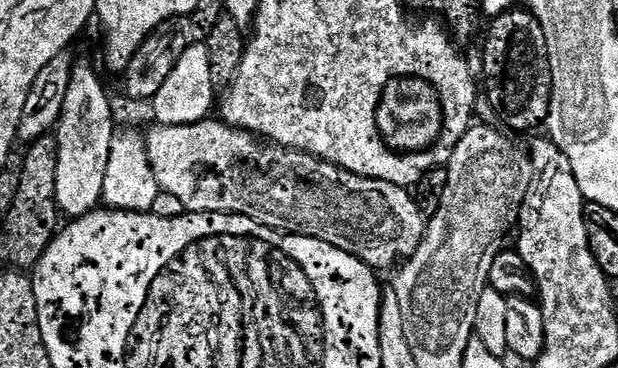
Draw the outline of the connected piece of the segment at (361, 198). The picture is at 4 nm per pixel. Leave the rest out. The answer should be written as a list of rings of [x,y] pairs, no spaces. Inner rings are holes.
[[[205,120],[194,124],[182,124],[181,126],[161,126],[156,124],[153,125],[154,128],[149,134],[145,133],[143,135],[144,147],[150,160],[150,168],[158,180],[160,189],[178,196],[178,200],[182,200],[185,211],[193,214],[241,214],[247,218],[253,218],[258,224],[268,226],[271,230],[282,230],[289,234],[301,234],[307,238],[317,238],[342,252],[350,252],[350,256],[362,260],[377,272],[383,272],[387,266],[394,265],[393,267],[395,267],[401,260],[412,258],[414,252],[418,252],[418,244],[422,244],[424,239],[426,218],[420,212],[419,201],[405,187],[395,186],[386,180],[374,180],[366,176],[352,174],[340,166],[315,158],[313,154],[308,154],[305,150],[294,150],[290,146],[275,145],[263,137],[251,134],[249,130],[238,130],[235,126],[230,126],[223,120],[212,121]]]

